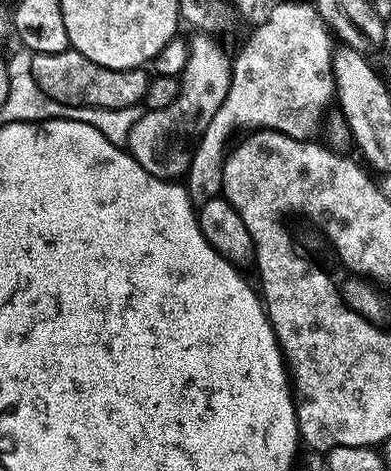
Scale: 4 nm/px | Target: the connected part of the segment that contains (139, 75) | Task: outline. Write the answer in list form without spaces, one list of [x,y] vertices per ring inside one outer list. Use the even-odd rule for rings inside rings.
[[[67,49],[64,53],[31,54],[28,66],[43,95],[69,107],[128,109],[128,105],[136,105],[145,100],[146,90],[152,78],[146,67],[108,69],[104,65],[96,65],[96,61],[88,61],[84,53],[73,49]]]

